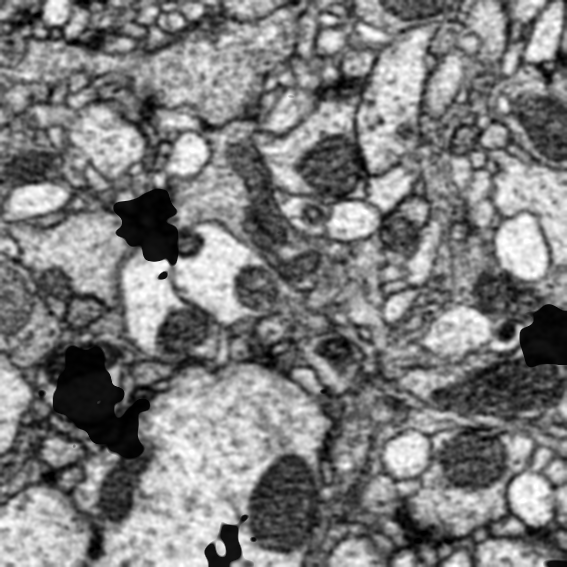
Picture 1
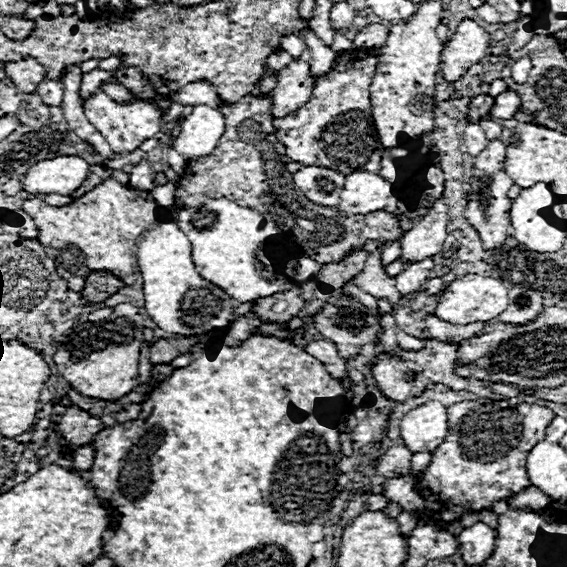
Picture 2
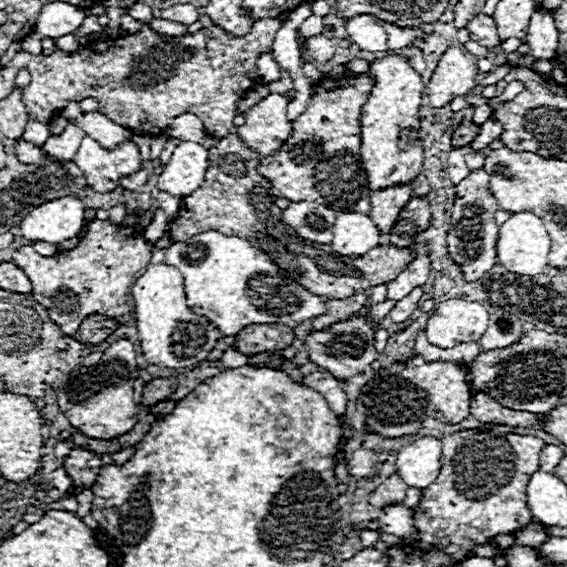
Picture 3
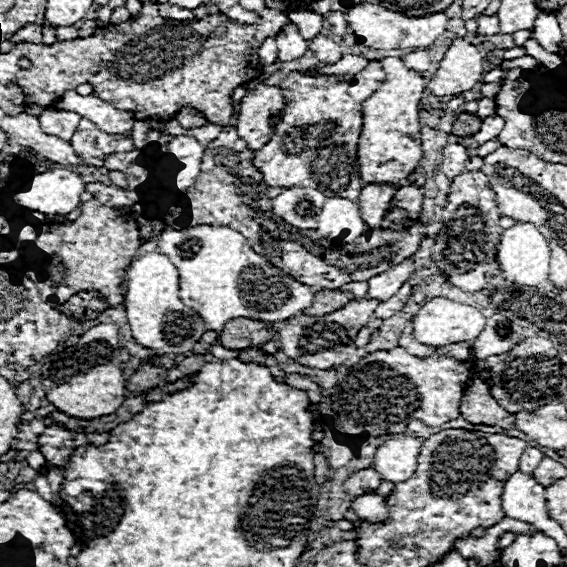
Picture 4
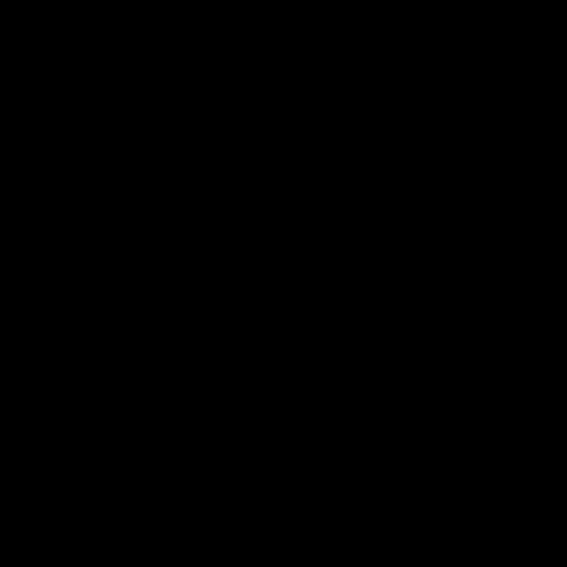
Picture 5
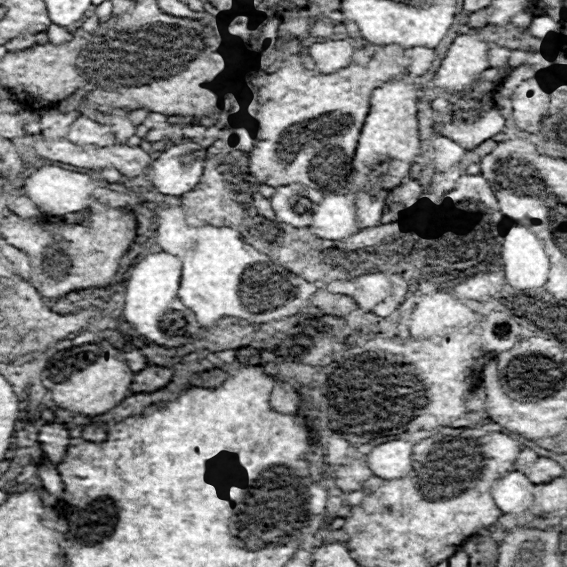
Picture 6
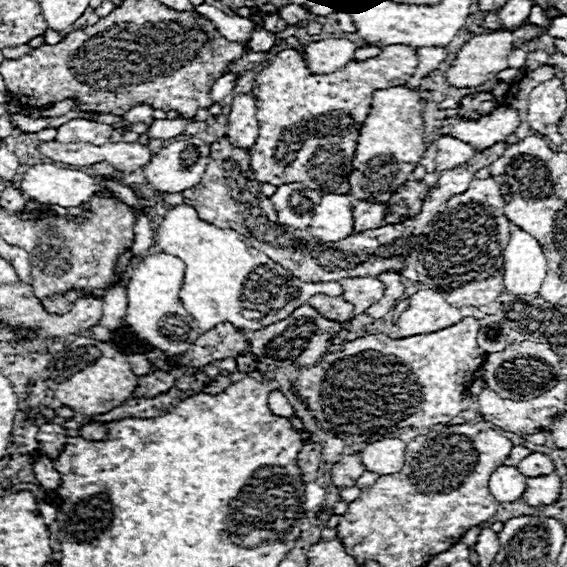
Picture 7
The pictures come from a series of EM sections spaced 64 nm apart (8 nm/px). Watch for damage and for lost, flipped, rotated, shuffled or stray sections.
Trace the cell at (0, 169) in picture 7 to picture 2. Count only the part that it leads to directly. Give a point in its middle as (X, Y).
(5, 98)

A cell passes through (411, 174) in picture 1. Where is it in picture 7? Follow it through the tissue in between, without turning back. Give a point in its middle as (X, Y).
(368, 216)

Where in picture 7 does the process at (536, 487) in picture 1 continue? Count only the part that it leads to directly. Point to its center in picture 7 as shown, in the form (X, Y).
(506, 484)

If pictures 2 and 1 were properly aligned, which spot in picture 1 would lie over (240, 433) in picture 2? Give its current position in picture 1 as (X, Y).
(220, 458)

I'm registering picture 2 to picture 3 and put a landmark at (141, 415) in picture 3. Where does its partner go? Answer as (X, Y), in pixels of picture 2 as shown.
(145, 375)

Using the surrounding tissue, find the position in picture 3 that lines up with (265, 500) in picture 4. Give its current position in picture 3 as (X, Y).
(282, 511)

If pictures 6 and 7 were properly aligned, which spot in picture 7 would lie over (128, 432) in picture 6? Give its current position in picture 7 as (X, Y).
(128, 433)

